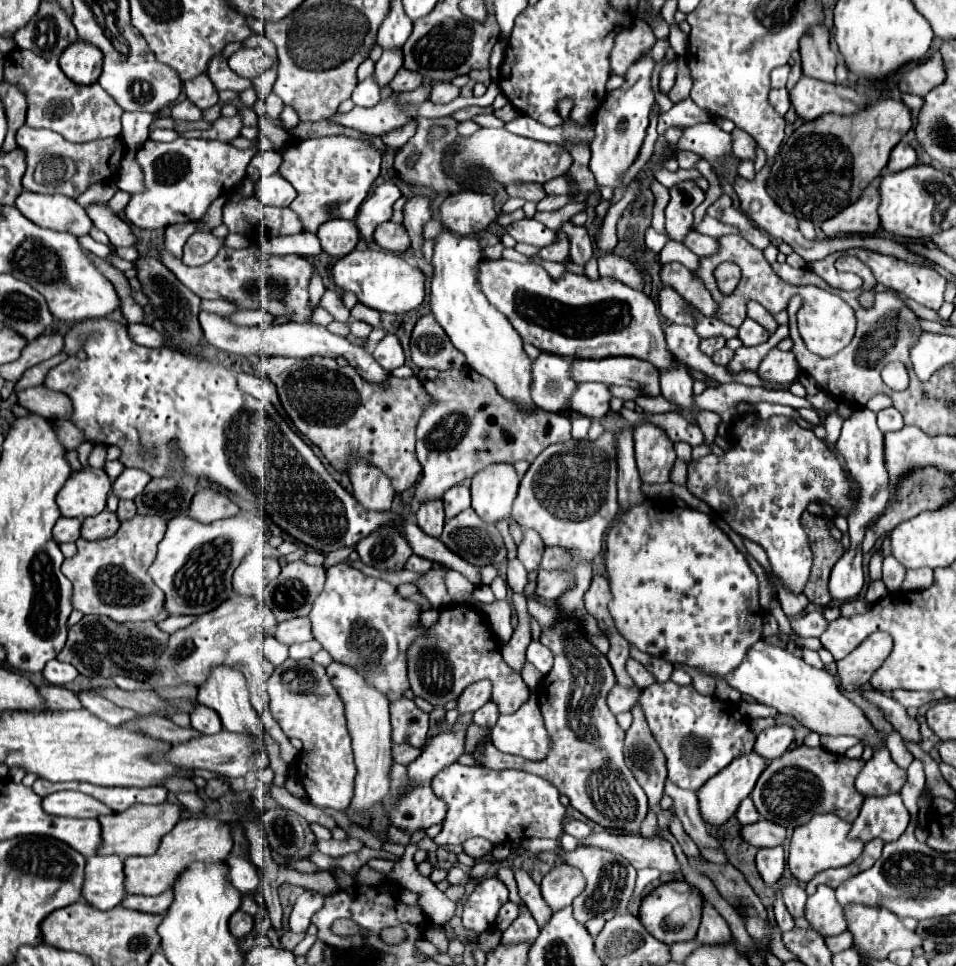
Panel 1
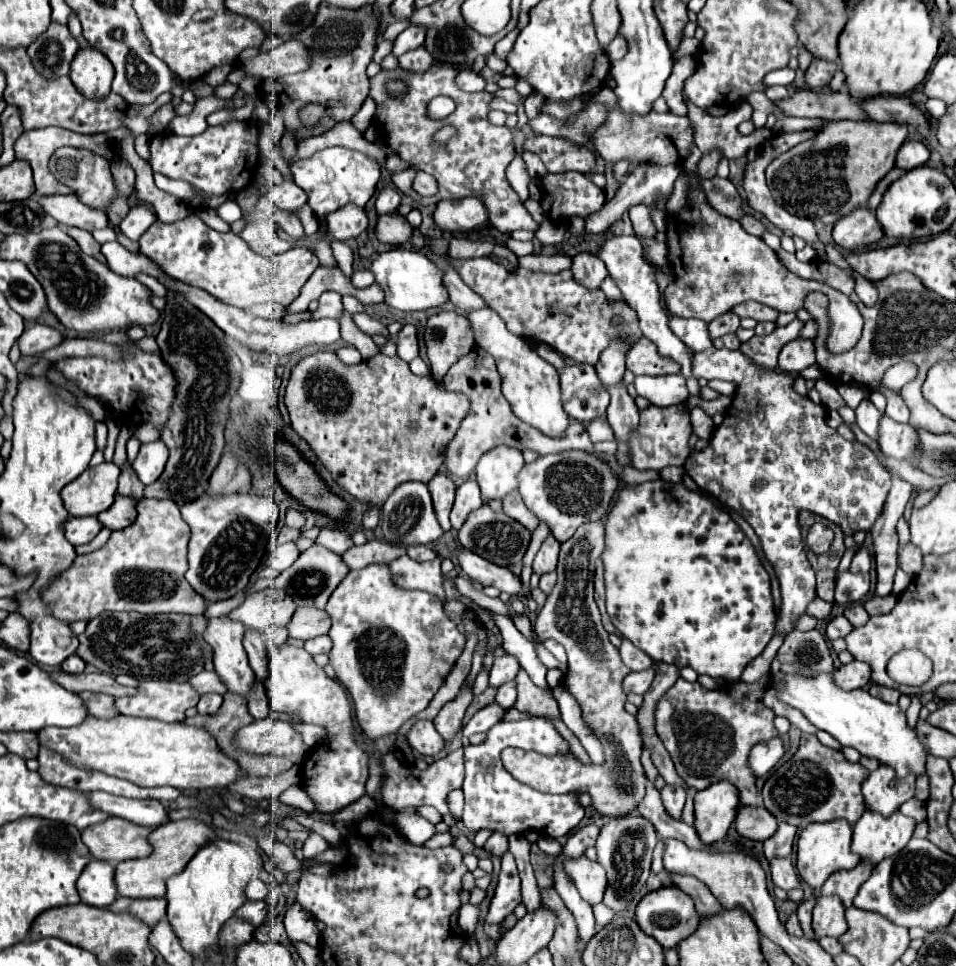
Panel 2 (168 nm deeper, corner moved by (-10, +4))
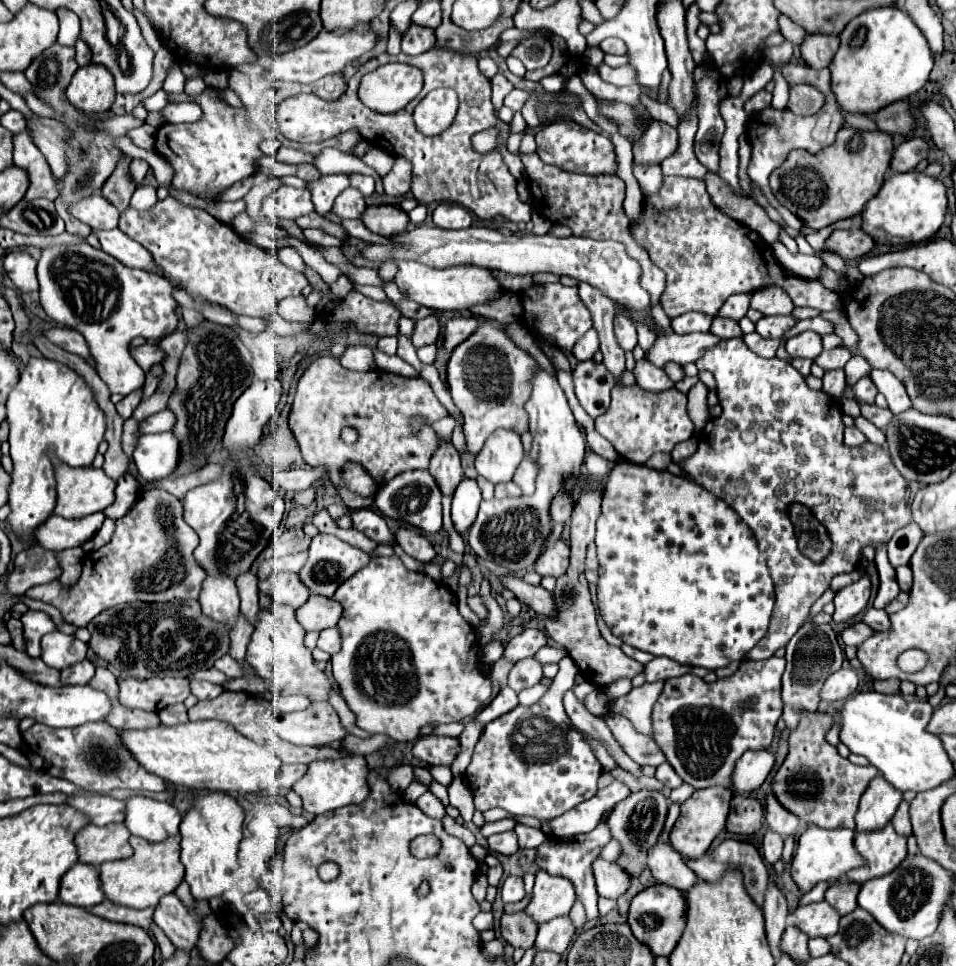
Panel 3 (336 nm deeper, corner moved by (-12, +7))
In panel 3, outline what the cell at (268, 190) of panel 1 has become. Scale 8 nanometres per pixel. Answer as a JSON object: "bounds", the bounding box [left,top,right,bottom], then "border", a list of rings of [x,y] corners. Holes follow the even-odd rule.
{"bounds":[261,186,313,220],"border":[[[281,186],[263,200],[263,208],[261,208],[263,214],[269,216],[269,208],[273,208],[277,212],[279,220],[295,220],[295,218],[311,212],[313,202],[311,202],[309,190]]]}

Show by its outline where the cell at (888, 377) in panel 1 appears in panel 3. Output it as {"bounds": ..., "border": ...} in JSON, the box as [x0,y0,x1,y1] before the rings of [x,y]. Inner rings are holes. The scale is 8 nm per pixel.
{"bounds":[869,370,911,414],"border":[[[871,370],[869,378],[877,386],[877,390],[887,398],[889,410],[893,414],[899,414],[899,412],[905,412],[905,410],[911,408],[911,400],[907,396],[905,384],[901,380],[897,380],[893,372],[889,372],[889,370]]]}

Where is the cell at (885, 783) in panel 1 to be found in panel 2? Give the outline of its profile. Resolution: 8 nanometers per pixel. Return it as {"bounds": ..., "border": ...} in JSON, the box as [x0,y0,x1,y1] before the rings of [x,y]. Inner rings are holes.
{"bounds":[863,765,915,817],"border":[[[881,765],[877,771],[873,771],[863,781],[863,797],[865,797],[865,807],[869,811],[879,811],[879,813],[883,813],[887,817],[887,815],[895,813],[899,809],[899,805],[903,805],[905,801],[909,801],[913,797],[913,793],[915,793],[915,777],[913,775],[909,775],[905,779],[905,783],[901,783],[901,781],[893,783],[893,779],[895,779],[895,771],[891,767]]]}

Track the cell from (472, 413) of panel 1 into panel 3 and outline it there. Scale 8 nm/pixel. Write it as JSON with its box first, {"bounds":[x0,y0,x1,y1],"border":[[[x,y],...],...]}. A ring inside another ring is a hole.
{"bounds":[447,318,537,454],"border":[[[479,318],[477,330],[453,350],[447,362],[447,384],[455,406],[465,418],[463,432],[465,450],[469,454],[477,454],[485,440],[501,426],[519,436],[529,430],[523,404],[529,398],[529,376],[533,374],[533,368],[537,368],[537,362],[517,348],[505,332],[495,328],[487,318]],[[469,386],[489,386],[489,400],[477,396]]]}

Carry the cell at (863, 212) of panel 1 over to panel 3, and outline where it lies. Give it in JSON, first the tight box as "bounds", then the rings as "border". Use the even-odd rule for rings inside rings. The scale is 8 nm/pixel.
{"bounds":[825,228,875,260],"border":[[[851,228],[851,230],[835,230],[825,246],[845,260],[859,260],[873,250],[875,242],[861,228]]]}

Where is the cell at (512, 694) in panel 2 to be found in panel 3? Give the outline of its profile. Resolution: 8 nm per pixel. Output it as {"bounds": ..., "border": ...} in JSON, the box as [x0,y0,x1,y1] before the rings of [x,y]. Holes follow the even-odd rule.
{"bounds":[507,658,543,692],"border":[[[525,658],[525,660],[519,660],[513,670],[509,672],[509,680],[507,684],[515,690],[515,692],[521,692],[523,688],[531,688],[533,684],[541,682],[543,674],[541,674],[541,664],[535,660],[535,658]]]}

